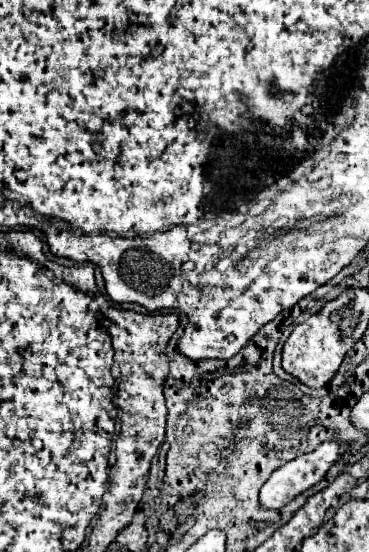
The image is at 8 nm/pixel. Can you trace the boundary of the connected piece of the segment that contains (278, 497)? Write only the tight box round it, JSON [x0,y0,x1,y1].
[260,438,340,510]

